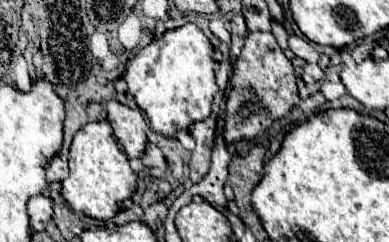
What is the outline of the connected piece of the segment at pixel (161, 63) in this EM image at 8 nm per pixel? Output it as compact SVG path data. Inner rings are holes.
M186 23L142 47L134 59L130 59L124 81L128 83L128 91L134 95L136 105L148 117L150 127L164 137L174 137L180 129L188 129L192 123L204 121L210 115L212 99L218 93L214 65L212 43L194 23Z

